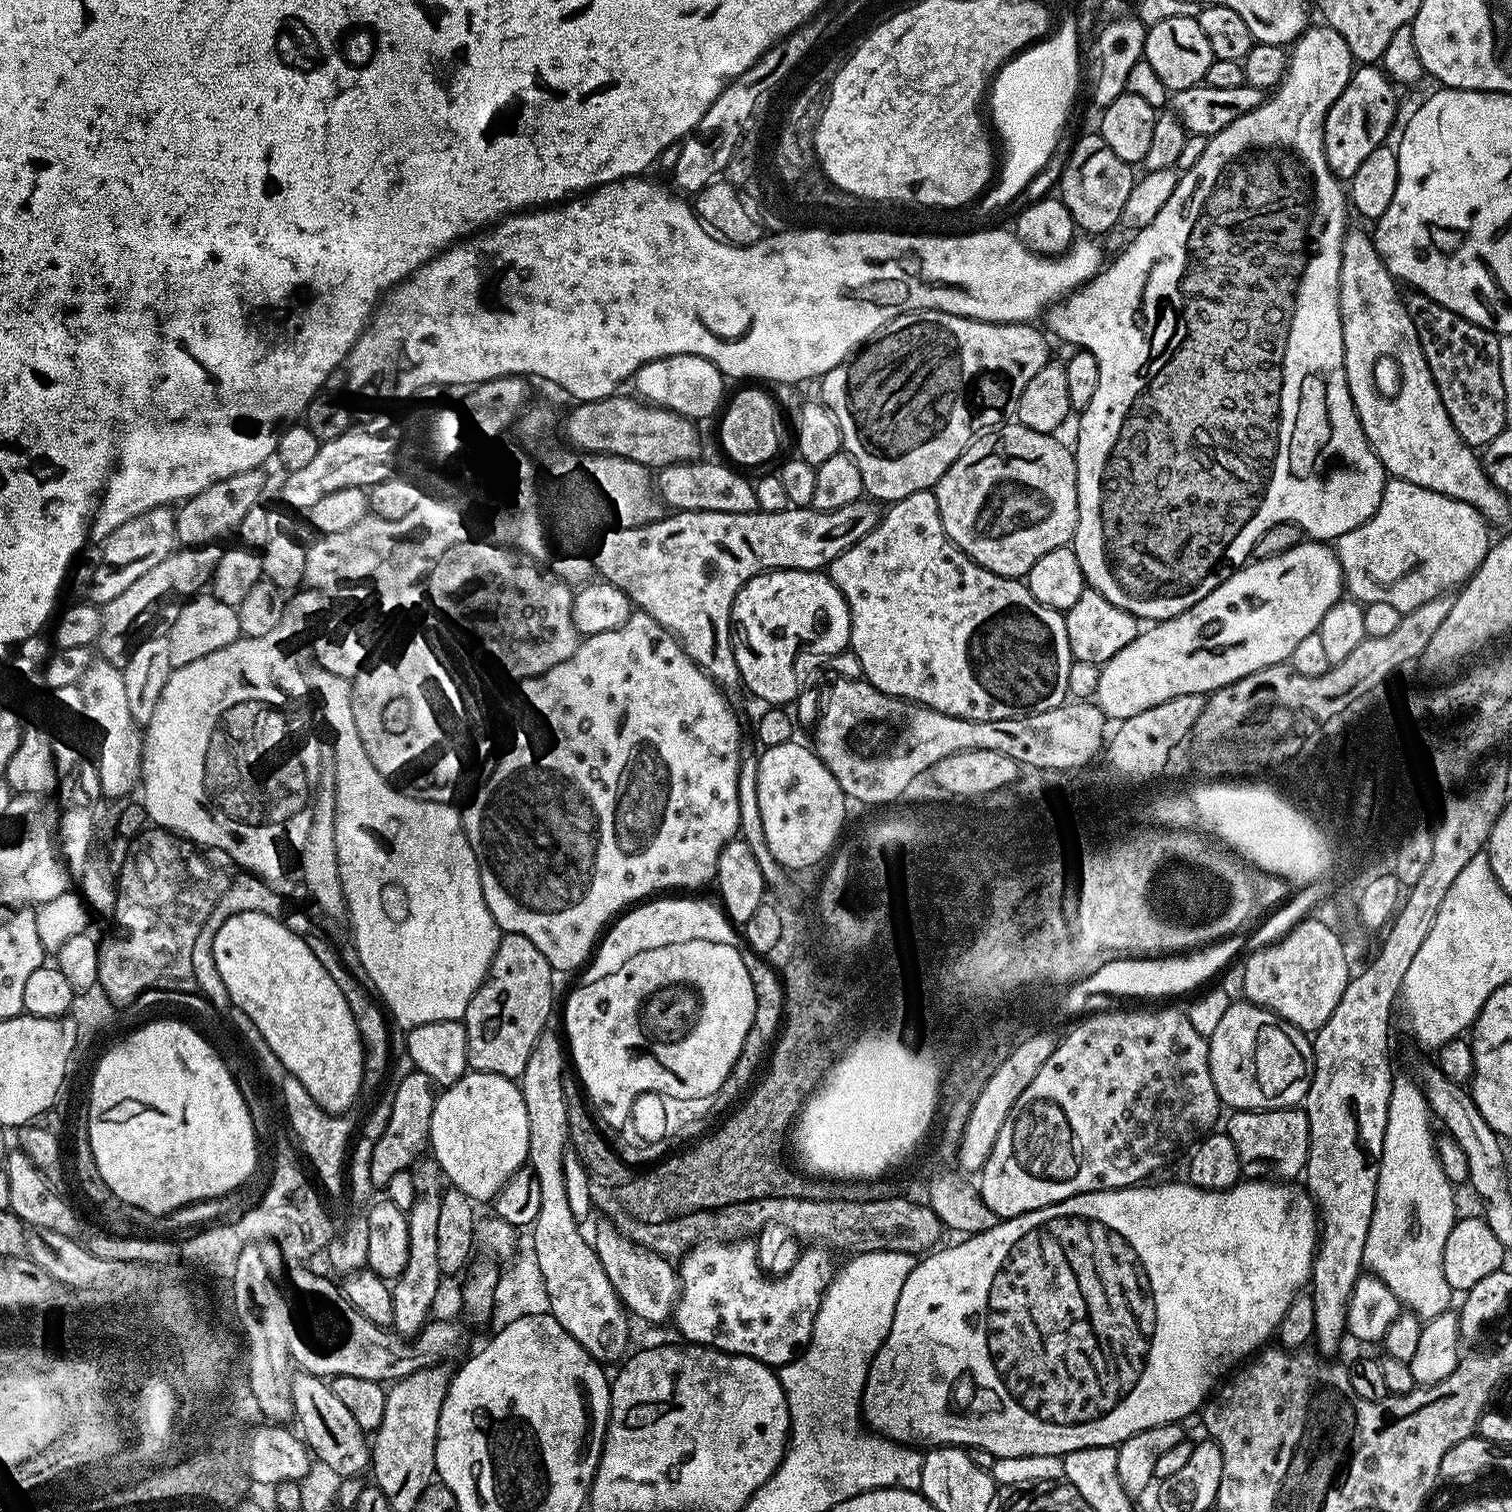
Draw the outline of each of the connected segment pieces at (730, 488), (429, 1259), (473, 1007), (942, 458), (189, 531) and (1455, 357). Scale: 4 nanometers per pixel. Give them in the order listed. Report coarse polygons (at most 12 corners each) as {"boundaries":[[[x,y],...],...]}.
{"boundaries":[[[671,464],[655,473],[677,512],[757,511],[753,481],[735,467]],[[440,1165],[410,1171],[410,1254],[391,1285],[394,1328],[415,1337],[429,1319],[438,1270]],[[504,932],[463,1018],[468,1066],[519,1078],[554,969]],[[915,308],[819,381],[865,493],[935,489],[1050,359]],[[260,468],[179,505],[181,545],[223,541],[261,503]],[[1427,296],[1405,304],[1459,436],[1508,422],[1500,339]]]}

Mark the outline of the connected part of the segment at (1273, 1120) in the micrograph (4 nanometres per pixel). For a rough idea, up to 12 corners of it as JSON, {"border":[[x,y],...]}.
{"border":[[1303,1107],[1236,1110],[1240,1171],[1292,1182],[1308,1165]]}

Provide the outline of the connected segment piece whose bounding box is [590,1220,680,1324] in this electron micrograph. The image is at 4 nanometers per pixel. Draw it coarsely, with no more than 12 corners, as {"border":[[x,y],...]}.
{"border":[[614,1222],[590,1243],[622,1305],[652,1324],[680,1296],[671,1261]]}

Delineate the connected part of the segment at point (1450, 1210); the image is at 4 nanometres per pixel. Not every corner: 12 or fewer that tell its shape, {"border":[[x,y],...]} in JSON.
{"border":[[1393,1079],[1364,1268],[1421,1321],[1453,1307],[1454,1186]]}

